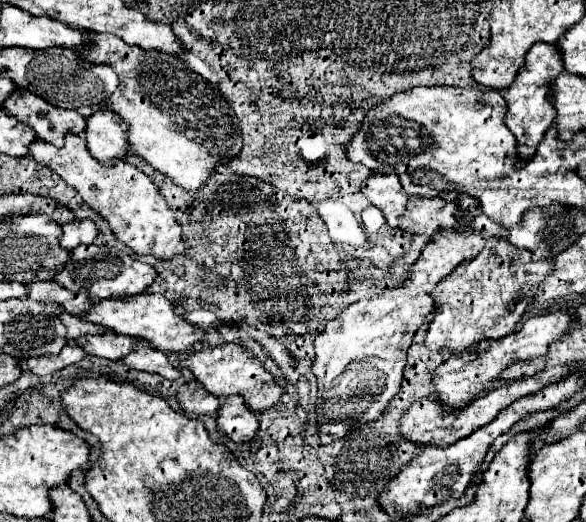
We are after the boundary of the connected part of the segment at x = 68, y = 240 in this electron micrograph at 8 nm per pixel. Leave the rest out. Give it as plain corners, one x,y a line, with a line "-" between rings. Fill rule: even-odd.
74,220
70,224
62,224
62,248
74,250
80,244
92,244
98,238
98,228
94,220

